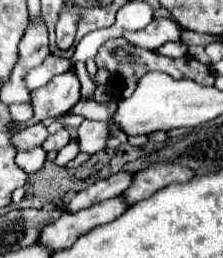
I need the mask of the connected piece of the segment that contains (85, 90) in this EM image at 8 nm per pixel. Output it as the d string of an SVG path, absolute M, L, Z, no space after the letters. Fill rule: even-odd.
M78 62L76 64L76 74L81 85L80 89L81 99L93 100L96 86L91 77L89 76L84 62Z

